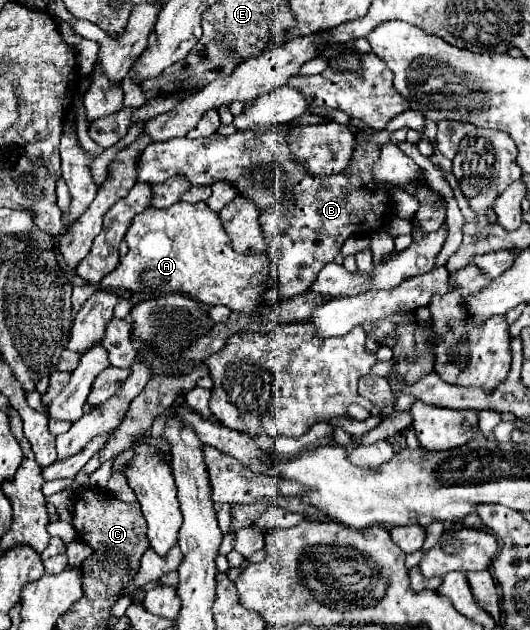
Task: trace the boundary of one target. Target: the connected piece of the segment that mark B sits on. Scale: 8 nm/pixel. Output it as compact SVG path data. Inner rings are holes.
M290 122L272 128L266 134L258 134L252 130L234 132L232 136L208 136L208 138L172 138L166 142L152 142L138 160L138 182L166 182L174 176L184 176L192 186L212 186L216 182L228 182L232 184L240 196L250 198L258 210L260 210L260 226L262 232L270 244L270 254L276 264L278 280L280 280L280 292L282 296L298 296L312 288L318 272L334 262L336 254L340 252L342 244L357 234L371 234L384 226L386 218L392 214L392 192L396 188L408 192L410 196L416 196L416 190L422 186L428 186L424 180L424 174L420 172L418 180L394 186L380 182L372 176L372 168L376 160L380 158L380 146L374 142L356 142L350 164L334 176L312 176L308 170L304 170L294 154L290 152L290 146L286 142L290 130Z

